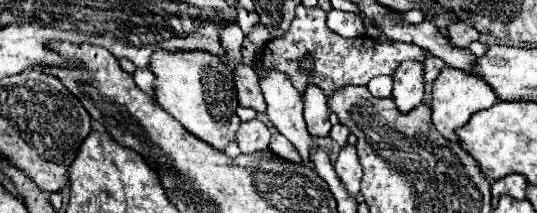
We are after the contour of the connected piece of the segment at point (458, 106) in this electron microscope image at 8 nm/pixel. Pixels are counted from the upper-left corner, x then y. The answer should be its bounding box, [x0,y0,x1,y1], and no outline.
[431,66,497,140]

